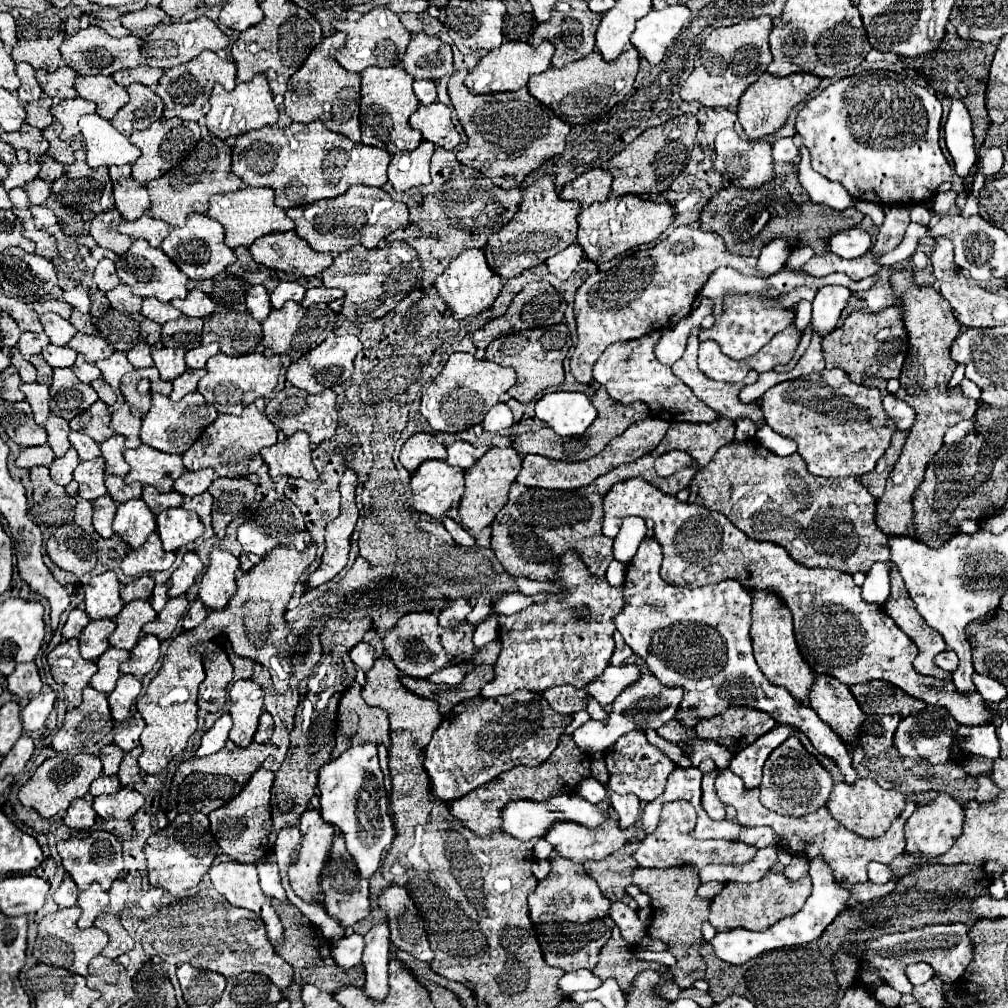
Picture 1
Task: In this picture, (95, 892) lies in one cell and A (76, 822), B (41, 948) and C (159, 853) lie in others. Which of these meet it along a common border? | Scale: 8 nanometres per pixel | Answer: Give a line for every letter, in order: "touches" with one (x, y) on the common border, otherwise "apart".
A: apart
B: touches (78, 919)
C: apart

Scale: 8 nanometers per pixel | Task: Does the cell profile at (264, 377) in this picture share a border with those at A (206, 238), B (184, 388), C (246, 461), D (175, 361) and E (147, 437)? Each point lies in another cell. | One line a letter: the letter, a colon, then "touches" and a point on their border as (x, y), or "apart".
A: apart
B: touches (199, 379)
C: touches (236, 414)
D: apart
E: touches (207, 401)

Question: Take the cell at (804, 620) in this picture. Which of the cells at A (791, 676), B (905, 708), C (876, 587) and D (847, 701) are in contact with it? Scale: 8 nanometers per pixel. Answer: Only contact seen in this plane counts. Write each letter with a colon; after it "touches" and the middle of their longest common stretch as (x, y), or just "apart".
A: touches (792, 624)
B: touches (893, 685)
C: touches (868, 601)
D: touches (832, 677)

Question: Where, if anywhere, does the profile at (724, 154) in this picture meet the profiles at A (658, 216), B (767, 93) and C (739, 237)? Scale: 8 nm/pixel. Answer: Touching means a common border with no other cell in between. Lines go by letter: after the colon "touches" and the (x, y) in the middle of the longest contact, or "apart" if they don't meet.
A: apart
B: touches (752, 140)
C: touches (758, 187)

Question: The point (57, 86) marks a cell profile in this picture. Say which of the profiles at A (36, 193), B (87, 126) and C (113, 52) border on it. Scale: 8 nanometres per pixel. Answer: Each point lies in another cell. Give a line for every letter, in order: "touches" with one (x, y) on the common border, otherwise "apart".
A: apart
B: apart
C: touches (70, 67)

